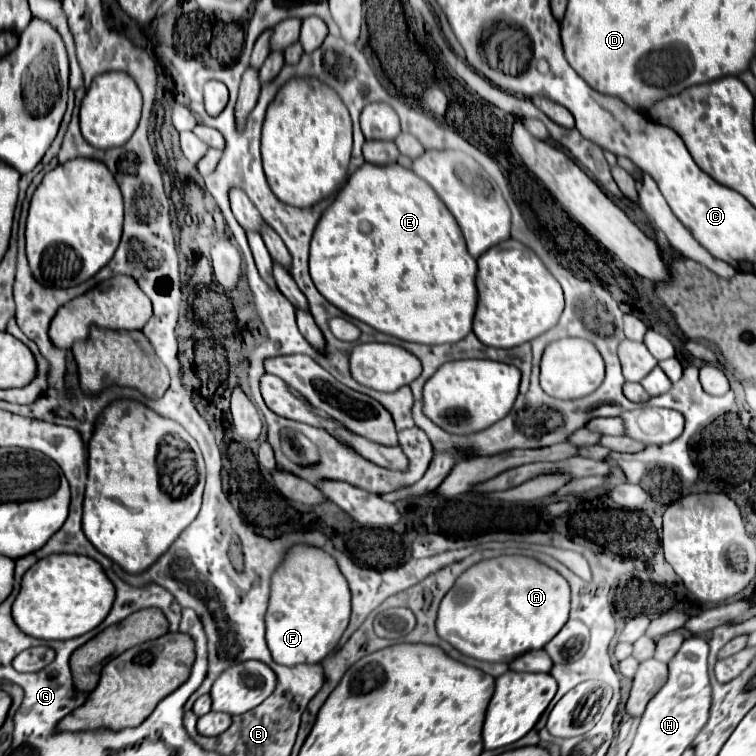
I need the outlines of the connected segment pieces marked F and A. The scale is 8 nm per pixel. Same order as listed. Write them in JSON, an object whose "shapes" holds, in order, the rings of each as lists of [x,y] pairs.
{"shapes":[[[[294,545],[282,565],[272,575],[270,589],[270,605],[266,613],[266,643],[272,653],[272,659],[284,667],[294,667],[300,663],[320,663],[336,649],[350,621],[350,589],[344,575],[336,567],[336,561],[322,549]]],[[[502,555],[488,561],[480,561],[464,571],[454,587],[444,595],[438,609],[436,633],[448,641],[462,655],[488,663],[506,663],[534,649],[542,649],[568,621],[570,611],[570,587],[566,579],[554,569],[538,563],[536,559],[522,555]]]]}

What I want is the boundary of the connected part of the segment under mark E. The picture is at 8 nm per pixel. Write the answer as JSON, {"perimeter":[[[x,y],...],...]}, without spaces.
{"perimeter":[[[364,163],[358,171],[354,171],[350,175],[348,183],[344,185],[344,189],[336,195],[334,203],[324,211],[324,215],[320,219],[320,225],[316,225],[316,231],[314,231],[314,237],[312,237],[312,243],[310,243],[310,275],[312,275],[312,281],[314,281],[316,289],[332,305],[336,305],[346,315],[374,327],[380,333],[398,337],[402,341],[412,341],[412,343],[424,343],[424,345],[456,343],[472,331],[472,319],[474,319],[476,301],[478,301],[478,291],[476,283],[474,283],[477,271],[477,259],[470,257],[470,253],[466,251],[462,231],[460,231],[456,219],[452,217],[452,213],[446,209],[446,205],[438,199],[434,189],[424,179],[420,179],[414,171],[410,171],[406,167],[400,167],[398,163],[386,165],[386,167]]]}

